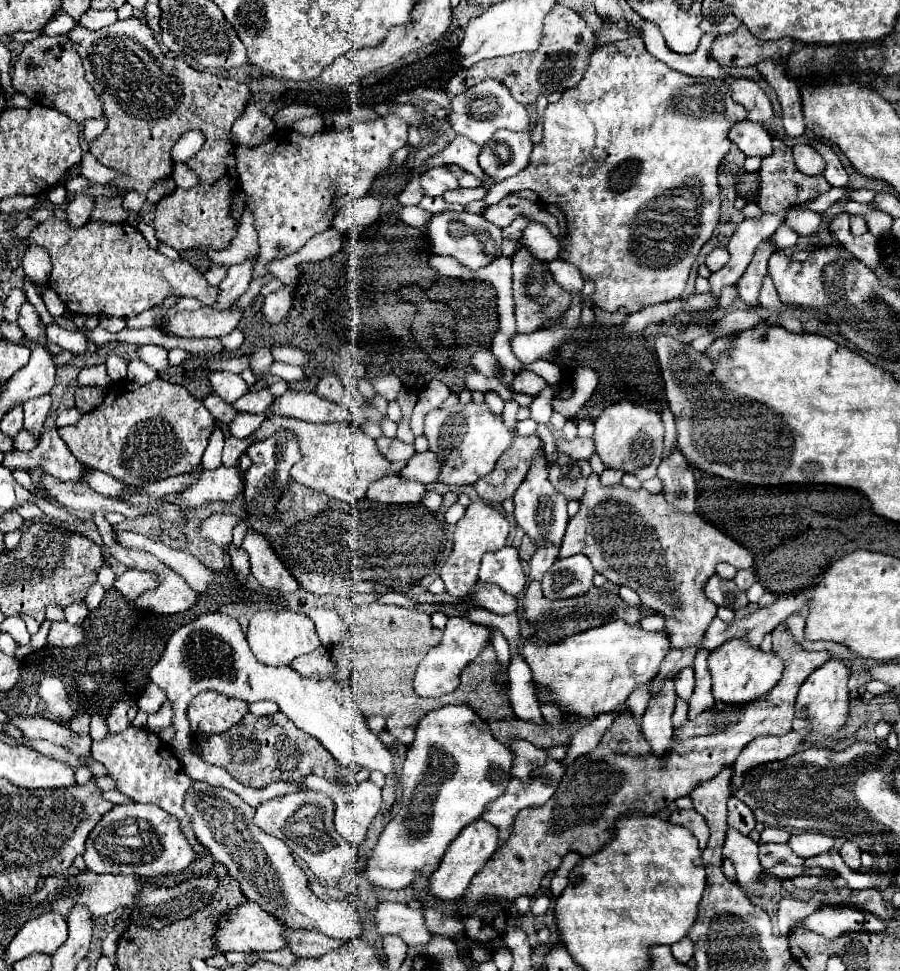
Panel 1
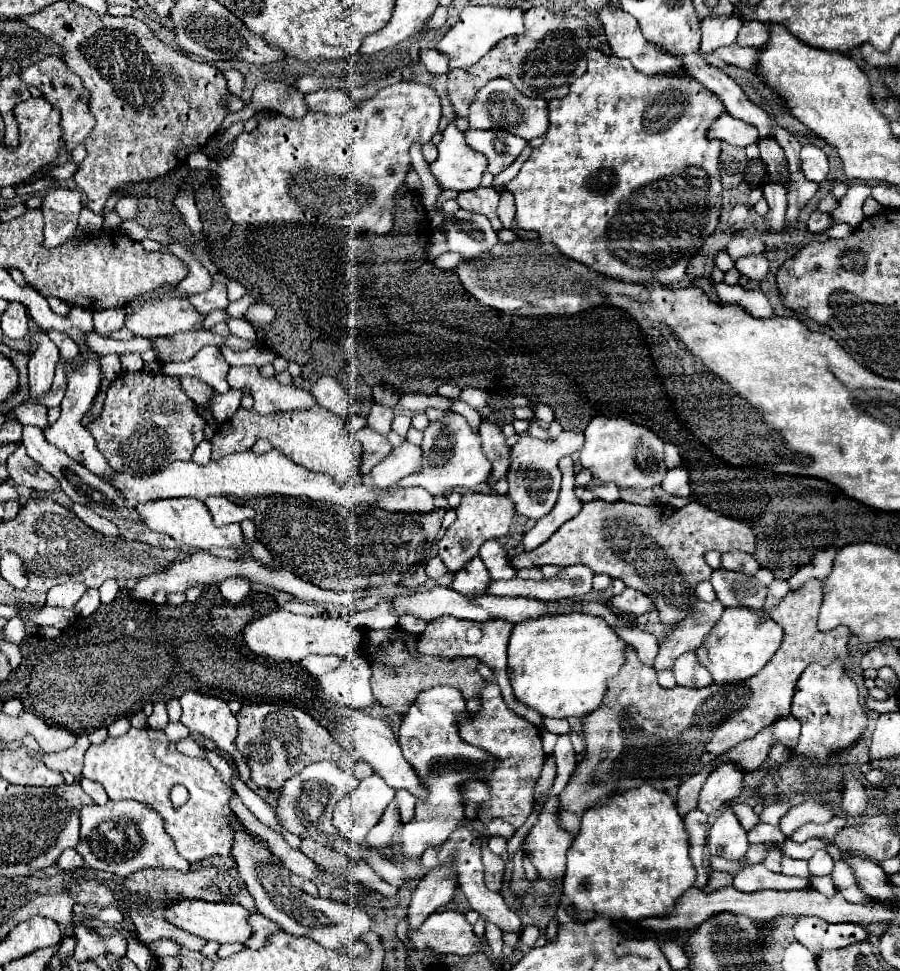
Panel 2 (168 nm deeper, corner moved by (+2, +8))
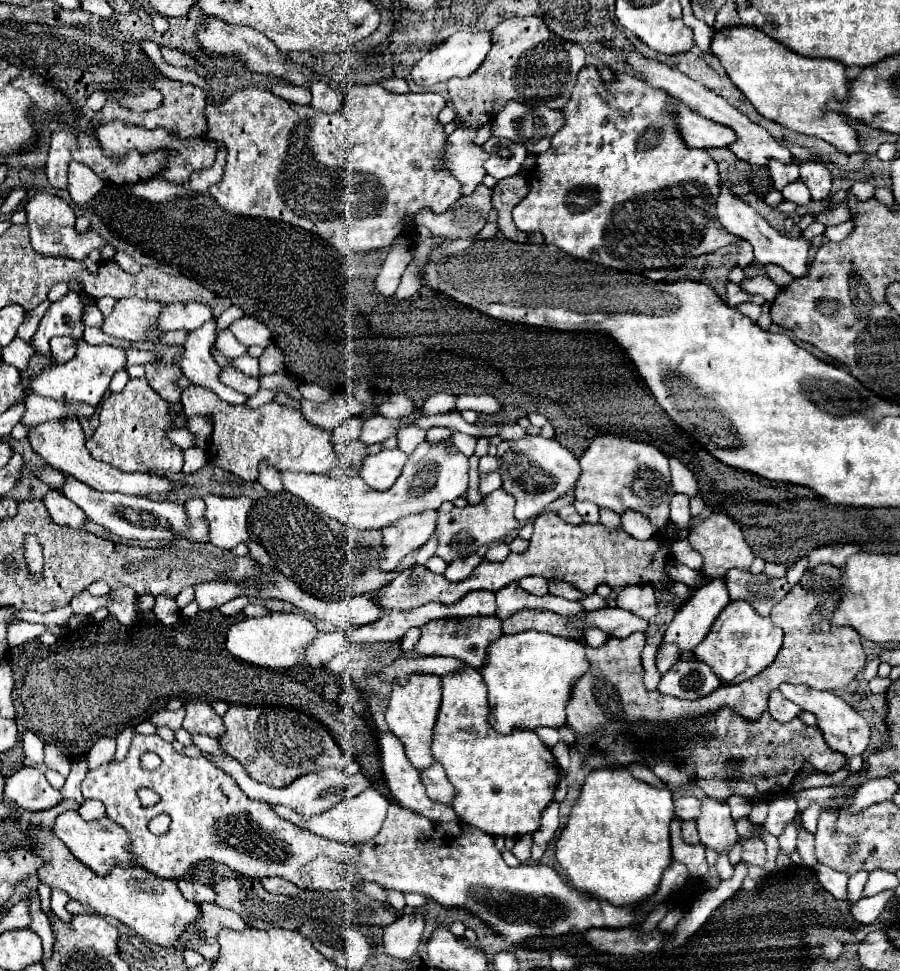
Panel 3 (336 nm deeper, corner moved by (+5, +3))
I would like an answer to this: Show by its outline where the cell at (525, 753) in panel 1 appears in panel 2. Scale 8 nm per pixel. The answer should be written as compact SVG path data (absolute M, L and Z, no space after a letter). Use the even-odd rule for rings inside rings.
M485 683L485 689L481 693L481 705L483 707L479 715L473 715L461 721L459 725L459 733L467 743L477 745L499 759L495 773L487 779L491 787L491 799L481 803L477 819L485 821L485 819L501 817L509 821L513 827L521 827L533 809L533 791L545 763L541 735L535 725L531 725L527 719L507 709L507 705L501 699L499 685Z

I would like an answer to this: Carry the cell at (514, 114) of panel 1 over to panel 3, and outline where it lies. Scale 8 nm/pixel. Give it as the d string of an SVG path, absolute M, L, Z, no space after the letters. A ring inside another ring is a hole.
M508 102L492 120L492 134L526 146L532 154L546 152L552 136L564 126L562 110L530 108L520 102Z

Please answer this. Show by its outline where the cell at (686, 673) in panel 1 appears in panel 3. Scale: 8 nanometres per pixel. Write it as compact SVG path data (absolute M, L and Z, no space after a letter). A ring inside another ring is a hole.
M680 660L662 676L658 690L684 700L698 700L712 694L720 686L720 678L704 662Z

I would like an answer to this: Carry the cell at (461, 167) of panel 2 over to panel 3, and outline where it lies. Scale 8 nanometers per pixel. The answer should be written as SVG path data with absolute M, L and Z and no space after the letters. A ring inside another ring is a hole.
M458 126L448 136L448 148L446 148L446 166L452 172L454 178L460 180L462 192L468 196L476 186L482 184L486 170L484 162L488 160L488 152L484 152L482 146L474 144L476 128L462 128Z

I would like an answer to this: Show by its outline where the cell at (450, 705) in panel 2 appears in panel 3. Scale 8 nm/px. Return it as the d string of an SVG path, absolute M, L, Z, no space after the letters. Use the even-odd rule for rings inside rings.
M410 674L406 684L394 682L390 704L386 710L386 722L394 736L400 738L400 742L406 748L406 756L412 762L414 768L426 768L428 764L434 764L434 758L430 754L430 740L432 740L432 728L436 722L436 714L440 708L440 676L434 674Z

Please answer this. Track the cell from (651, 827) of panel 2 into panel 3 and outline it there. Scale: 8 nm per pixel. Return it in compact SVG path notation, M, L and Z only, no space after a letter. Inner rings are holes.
M626 768L592 770L584 780L582 792L570 812L568 824L556 842L556 858L576 890L604 898L616 906L634 904L656 892L664 870L672 862L668 832L672 816L674 804L670 790L658 790L644 780L634 778Z

